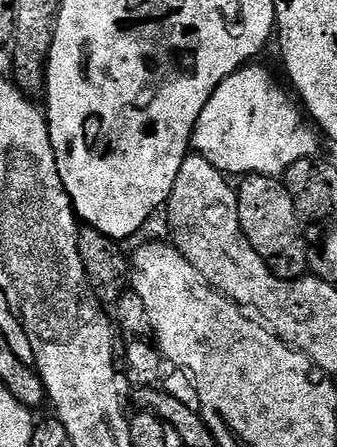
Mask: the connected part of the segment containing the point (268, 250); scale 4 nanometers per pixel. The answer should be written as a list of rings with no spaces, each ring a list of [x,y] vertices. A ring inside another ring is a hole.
[[[247,175],[236,184],[237,204],[239,205],[239,225],[243,225],[243,233],[247,241],[263,257],[263,261],[273,270],[273,274],[282,277],[301,277],[309,271],[307,249],[309,243],[305,239],[306,228],[303,220],[297,216],[295,201],[291,201],[291,193],[287,193],[284,182],[272,175]]]

